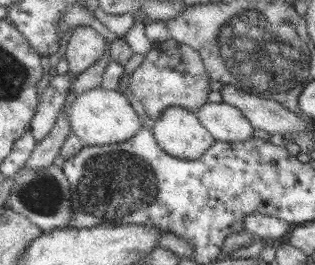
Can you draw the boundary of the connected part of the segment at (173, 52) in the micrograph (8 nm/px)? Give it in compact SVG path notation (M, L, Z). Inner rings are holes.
M174 39L154 41L148 49L142 62L134 69L128 82L128 89L135 98L142 104L144 112L150 119L155 119L168 107L180 107L195 111L207 100L206 95L210 93L210 78L205 73L205 68L199 54L187 44L178 44Z

